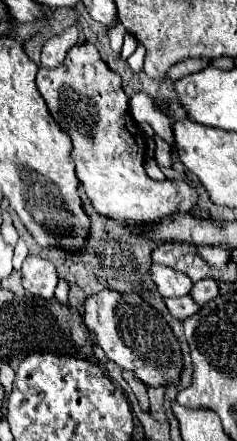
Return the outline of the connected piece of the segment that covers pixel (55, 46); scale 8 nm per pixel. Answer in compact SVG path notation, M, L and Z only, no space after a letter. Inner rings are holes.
M69 27L61 35L49 39L41 53L41 65L43 67L57 67L63 63L67 51L77 43L77 27Z

